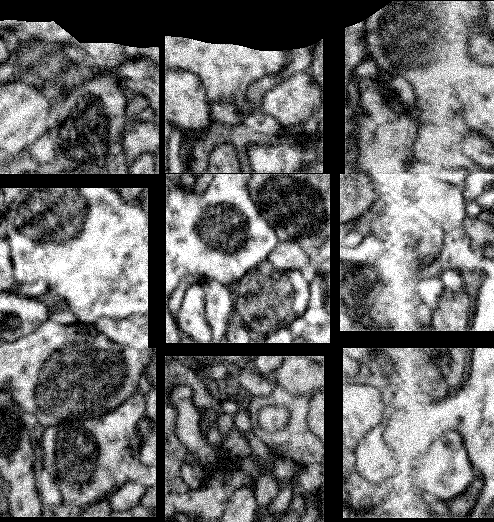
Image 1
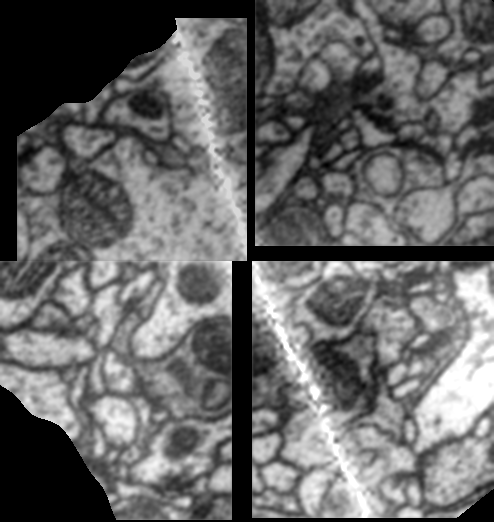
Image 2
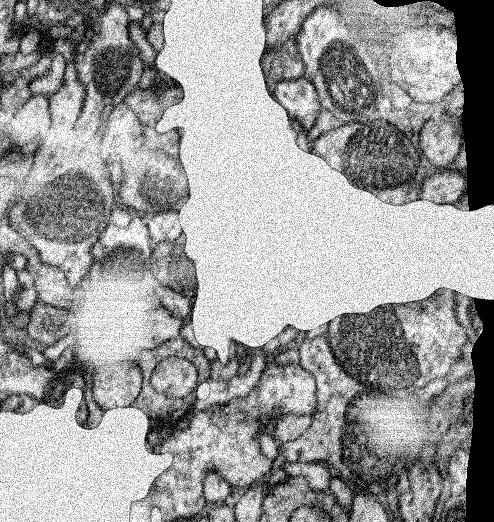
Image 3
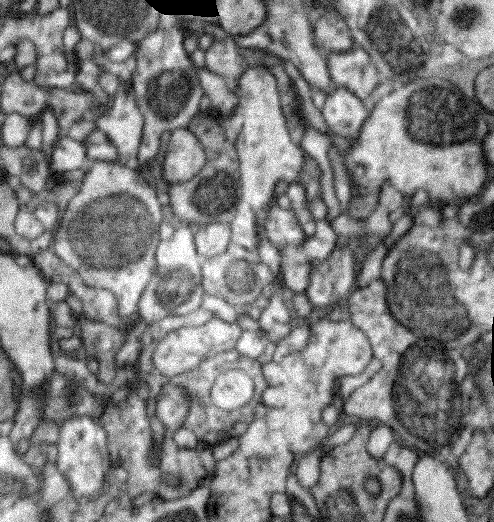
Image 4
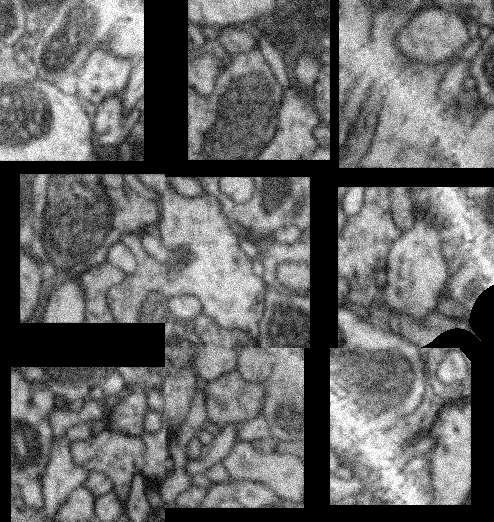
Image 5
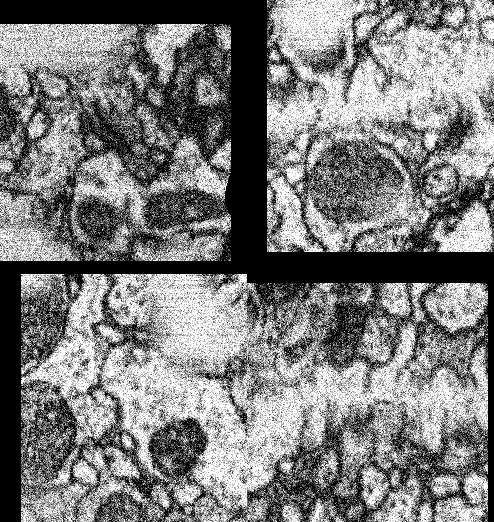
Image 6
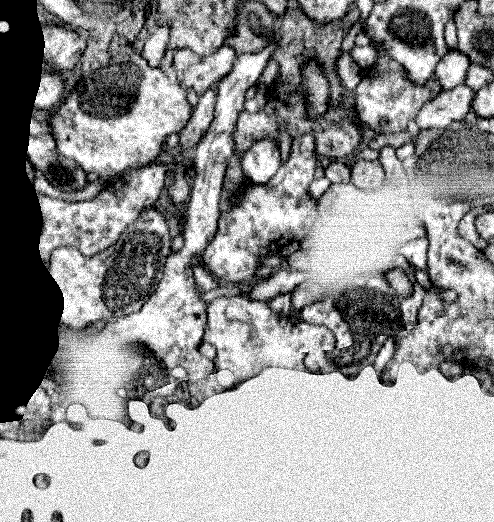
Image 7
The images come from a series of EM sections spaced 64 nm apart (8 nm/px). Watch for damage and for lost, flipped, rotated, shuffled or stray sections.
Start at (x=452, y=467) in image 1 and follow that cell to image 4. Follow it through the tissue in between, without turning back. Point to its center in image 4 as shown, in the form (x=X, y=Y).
(x=84, y=458)

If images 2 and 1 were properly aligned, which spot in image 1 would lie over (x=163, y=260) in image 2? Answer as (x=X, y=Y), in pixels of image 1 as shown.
(x=127, y=226)

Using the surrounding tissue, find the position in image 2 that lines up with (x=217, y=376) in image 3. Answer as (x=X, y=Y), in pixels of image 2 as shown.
(x=355, y=143)

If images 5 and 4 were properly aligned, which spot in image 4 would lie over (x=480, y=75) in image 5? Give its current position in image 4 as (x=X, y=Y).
(x=198, y=94)

